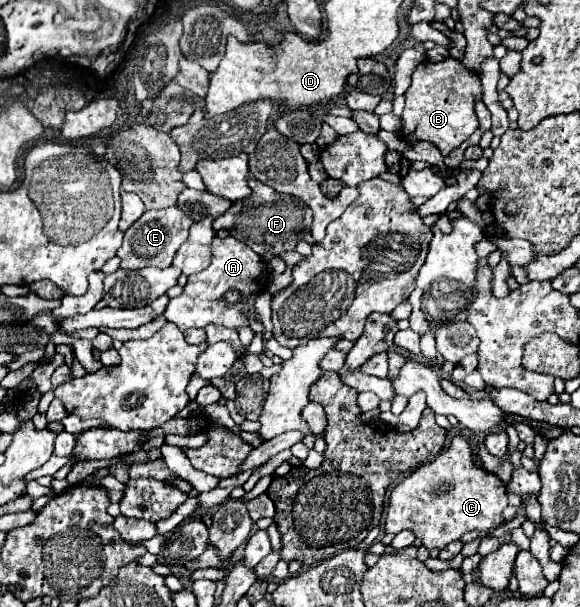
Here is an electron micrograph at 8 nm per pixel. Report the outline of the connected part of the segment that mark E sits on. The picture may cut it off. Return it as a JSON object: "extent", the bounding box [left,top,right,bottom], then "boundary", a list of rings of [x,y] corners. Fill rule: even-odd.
{"extent":[117,206,193,270],"boundary":[[[177,206],[163,208],[163,210],[147,210],[137,222],[133,222],[125,230],[125,238],[121,248],[117,250],[117,256],[121,258],[119,268],[123,270],[137,270],[145,266],[155,266],[155,268],[167,268],[173,262],[175,252],[179,246],[185,242],[189,228],[193,220],[187,218],[185,212],[181,212]]]}

